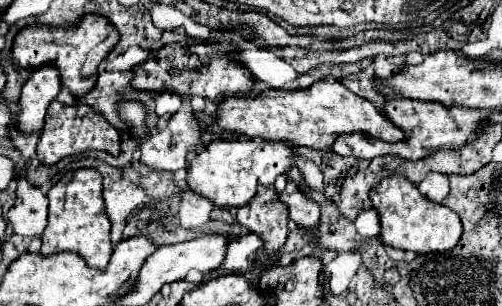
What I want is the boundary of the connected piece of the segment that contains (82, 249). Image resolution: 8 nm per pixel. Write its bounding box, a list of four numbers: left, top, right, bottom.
[40,168,112,270]

